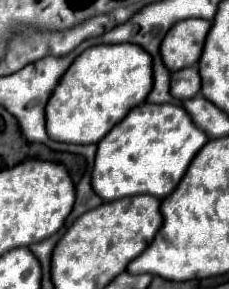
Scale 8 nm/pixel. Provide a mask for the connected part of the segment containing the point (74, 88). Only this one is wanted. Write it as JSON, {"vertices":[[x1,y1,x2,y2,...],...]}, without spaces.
{"vertices":[[96,45,86,49,66,71,46,105,46,131,62,143,100,143,130,109,144,103,154,83,152,57,136,45]]}

